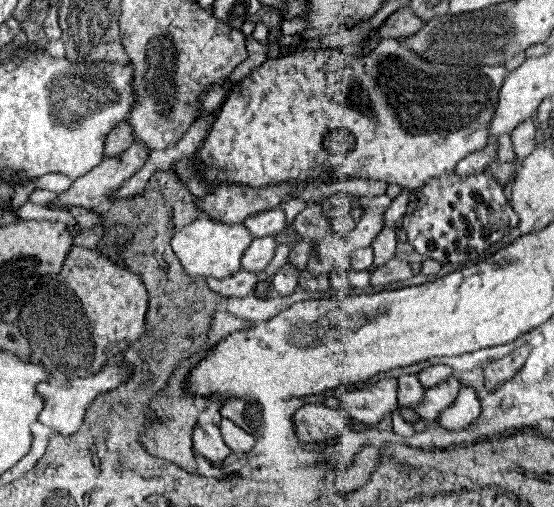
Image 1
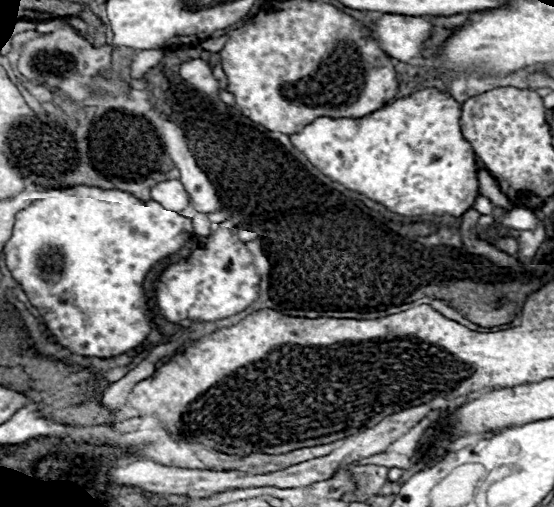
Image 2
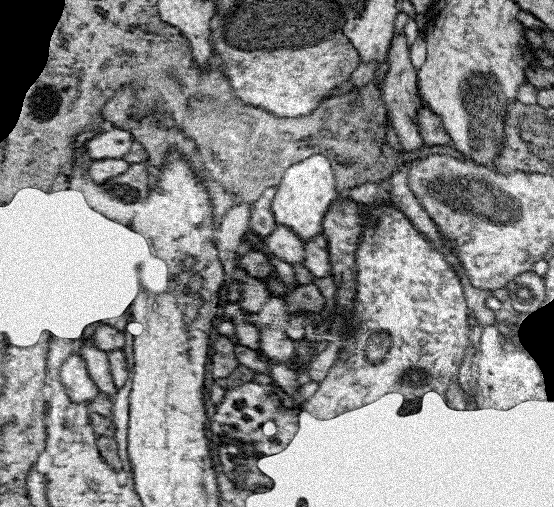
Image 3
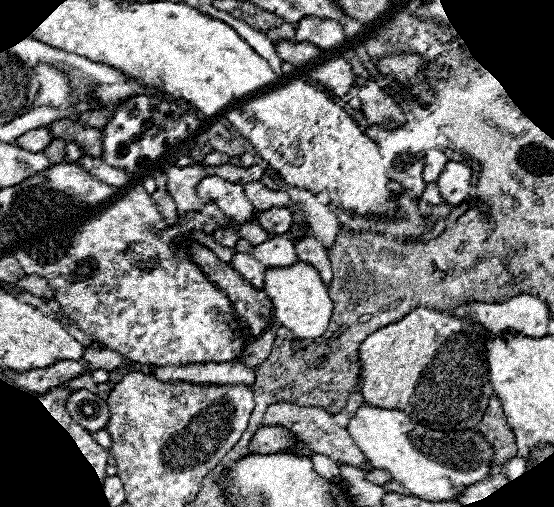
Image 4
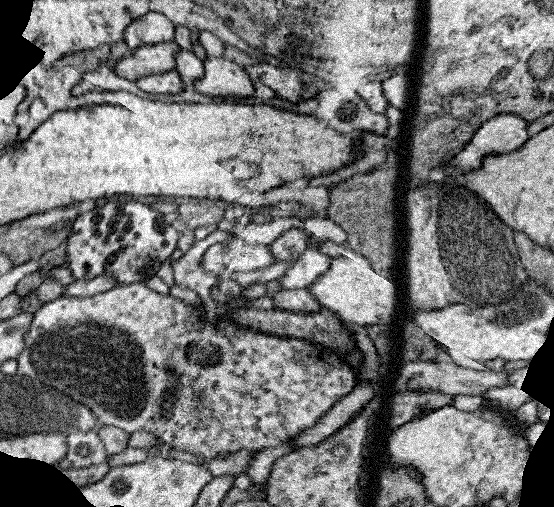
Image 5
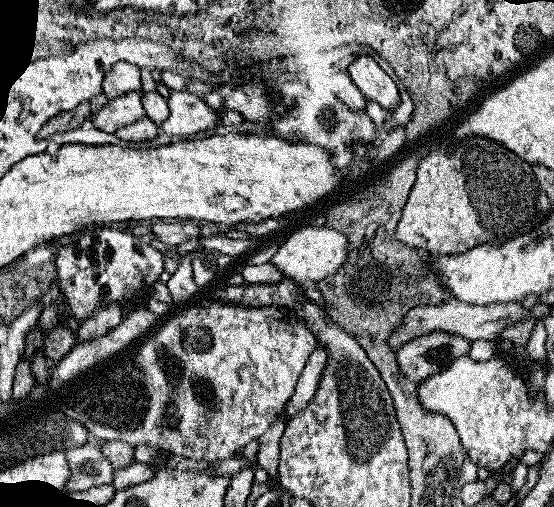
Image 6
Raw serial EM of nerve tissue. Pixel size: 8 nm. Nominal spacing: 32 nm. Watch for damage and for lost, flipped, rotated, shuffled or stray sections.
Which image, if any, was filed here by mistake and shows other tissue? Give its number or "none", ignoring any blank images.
2

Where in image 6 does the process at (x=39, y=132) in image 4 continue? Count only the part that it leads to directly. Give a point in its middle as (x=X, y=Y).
(x=23, y=377)

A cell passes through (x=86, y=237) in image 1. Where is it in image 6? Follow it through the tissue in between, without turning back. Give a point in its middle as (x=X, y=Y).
(x=485, y=323)

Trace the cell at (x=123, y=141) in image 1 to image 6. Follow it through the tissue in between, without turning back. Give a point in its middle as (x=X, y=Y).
(x=424, y=355)

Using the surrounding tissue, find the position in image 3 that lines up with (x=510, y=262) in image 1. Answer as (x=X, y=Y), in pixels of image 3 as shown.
(x=199, y=472)

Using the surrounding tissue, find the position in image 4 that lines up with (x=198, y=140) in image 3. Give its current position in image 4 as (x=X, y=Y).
(x=411, y=252)

